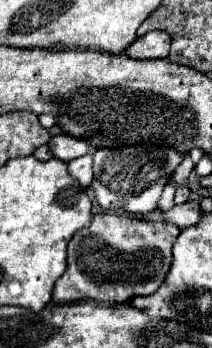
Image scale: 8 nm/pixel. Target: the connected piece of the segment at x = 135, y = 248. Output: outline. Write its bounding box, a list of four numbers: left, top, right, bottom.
[53,214,181,306]

